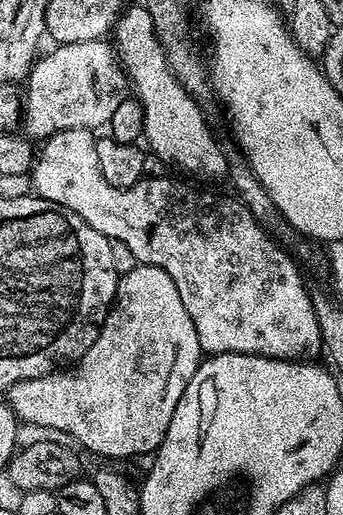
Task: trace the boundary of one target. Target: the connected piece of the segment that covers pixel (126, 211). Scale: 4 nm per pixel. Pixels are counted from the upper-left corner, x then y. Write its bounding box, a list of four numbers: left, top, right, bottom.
[30,127,321,360]

